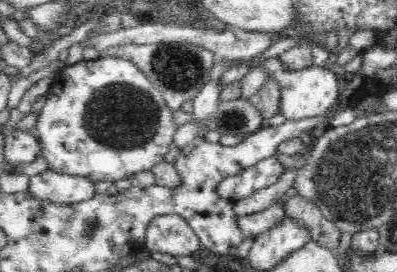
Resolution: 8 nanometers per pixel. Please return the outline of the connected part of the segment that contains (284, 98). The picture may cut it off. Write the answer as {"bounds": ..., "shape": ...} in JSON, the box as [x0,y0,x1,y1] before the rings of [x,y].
{"bounds":[261,57,341,120],"shape":[[[270,57],[261,63],[261,67],[268,73],[271,79],[278,81],[280,87],[279,113],[286,120],[309,119],[312,116],[322,116],[331,109],[338,98],[341,77],[320,66],[309,66],[296,72],[286,72],[277,57]]]}

